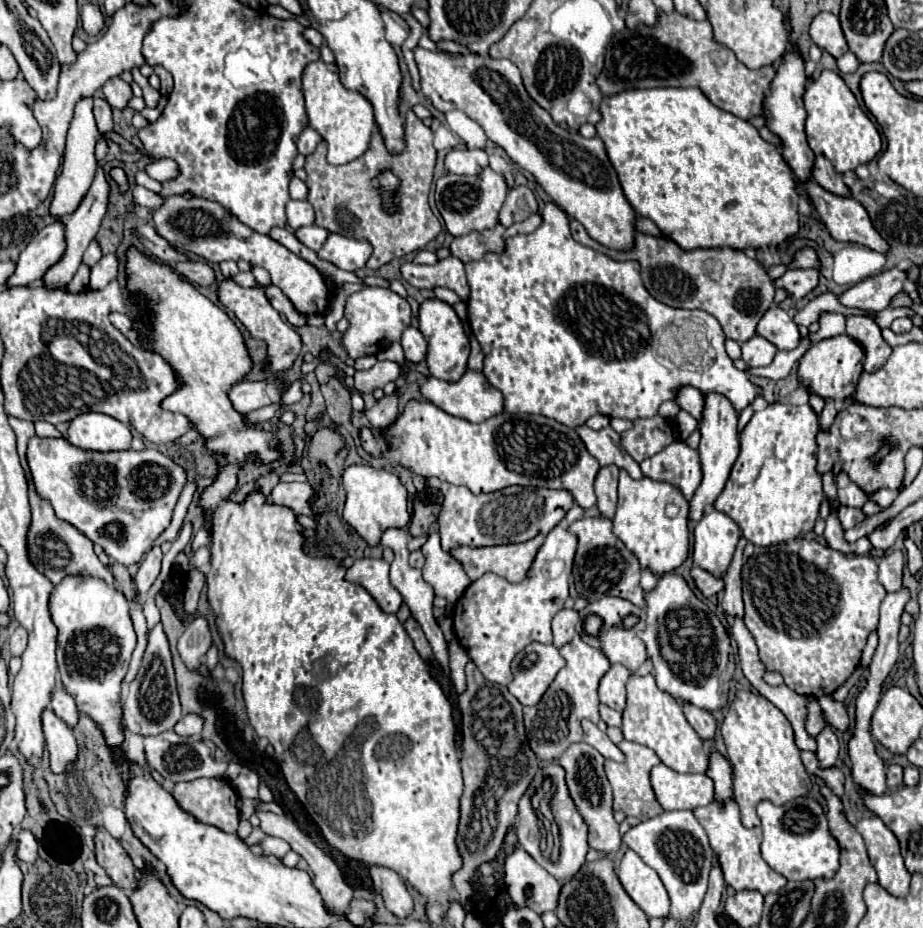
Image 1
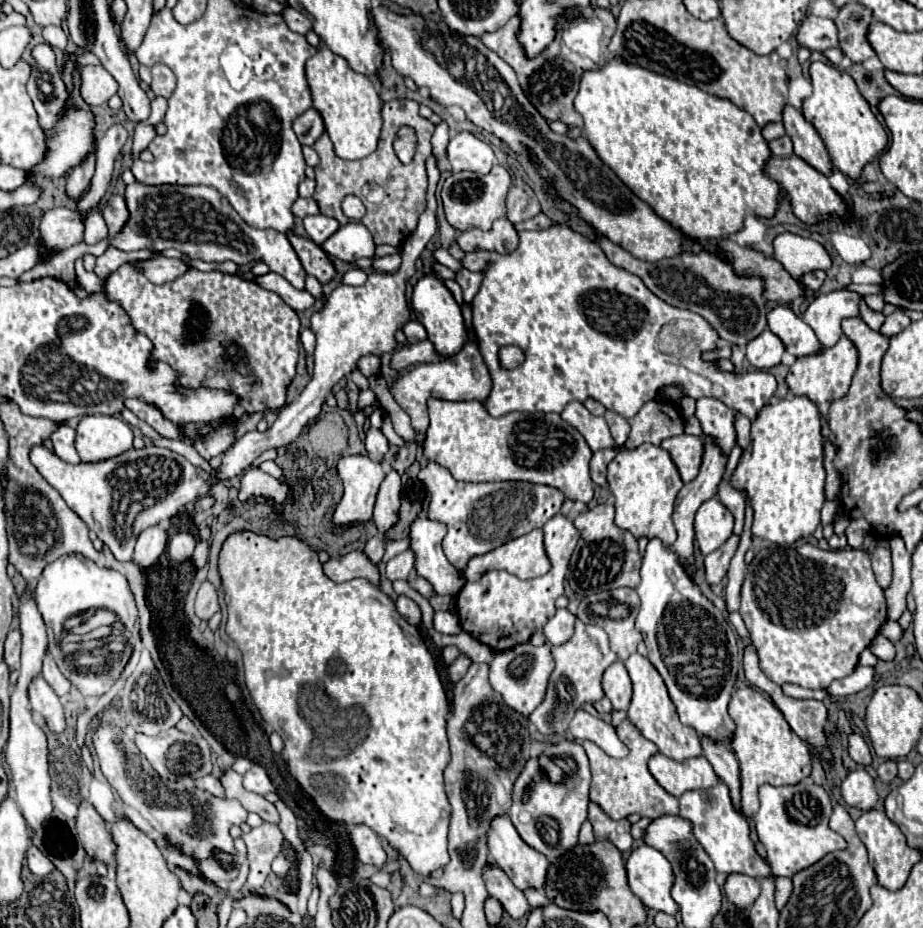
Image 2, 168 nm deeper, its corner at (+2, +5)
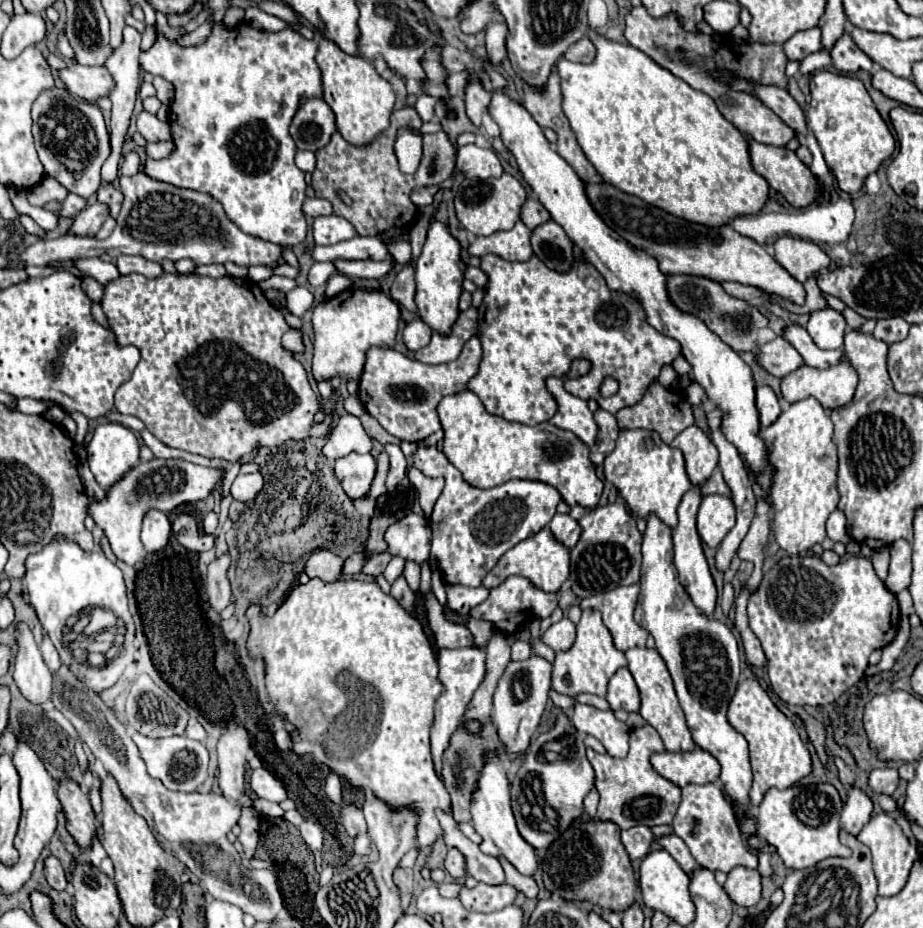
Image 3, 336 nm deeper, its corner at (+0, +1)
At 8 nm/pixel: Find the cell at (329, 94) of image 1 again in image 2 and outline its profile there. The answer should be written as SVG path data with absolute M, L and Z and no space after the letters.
M321 47L305 63L305 75L311 89L313 109L323 117L335 155L341 159L363 159L373 153L381 131L381 99L375 95L373 81L367 75L355 73L343 57L331 53L327 47Z

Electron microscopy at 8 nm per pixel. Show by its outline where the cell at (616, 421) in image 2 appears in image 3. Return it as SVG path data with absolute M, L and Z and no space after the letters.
M597 409L595 413L595 423L599 427L599 433L597 433L597 441L595 445L591 447L591 461L595 465L601 465L603 459L613 451L615 447L615 441L617 441L617 435L619 435L619 427L617 427L617 421L615 417L609 413L609 411L603 411L603 409Z

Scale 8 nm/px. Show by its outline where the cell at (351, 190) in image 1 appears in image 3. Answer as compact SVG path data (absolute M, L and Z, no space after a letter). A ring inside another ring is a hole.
M403 107L399 111L393 111L391 115L391 125L383 135L377 135L367 147L355 147L347 143L339 133L335 133L323 149L317 151L317 167L311 173L313 175L313 189L317 197L327 199L333 203L333 213L339 217L345 217L353 227L357 229L359 235L377 235L381 231L387 231L391 227L403 227L405 231L413 225L417 207L411 203L409 193L417 187L427 187L427 185L437 185L451 177L453 167L455 167L455 149L449 143L449 137L445 131L439 131L435 135L425 135L425 151L419 163L419 169L413 175L405 175L399 171L397 157L393 153L393 141L397 137L397 129L409 127L419 133L421 129L421 119L413 107ZM337 191L345 191L351 199L353 205L347 207L339 197Z

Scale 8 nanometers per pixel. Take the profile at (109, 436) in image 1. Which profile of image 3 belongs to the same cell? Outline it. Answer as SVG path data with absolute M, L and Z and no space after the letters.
M119 423L99 425L87 451L91 473L105 491L139 463L139 441L131 429Z

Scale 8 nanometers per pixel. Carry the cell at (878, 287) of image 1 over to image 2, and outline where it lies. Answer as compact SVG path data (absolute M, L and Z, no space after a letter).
M845 287L817 295L803 313L803 321L815 331L821 345L833 347L841 337L841 321L845 317L857 317L861 301L863 295Z

